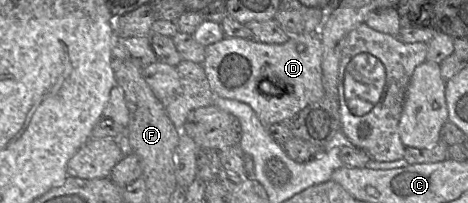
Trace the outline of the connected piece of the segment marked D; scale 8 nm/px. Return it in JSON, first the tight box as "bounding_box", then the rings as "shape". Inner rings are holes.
{"bounding_box":[202,33,325,127],"shape":[[[318,33],[290,35],[282,44],[262,43],[252,38],[224,37],[205,47],[202,65],[206,83],[216,97],[248,104],[267,127],[290,119],[325,96],[322,42]],[[263,80],[268,80],[276,88],[274,95],[260,91],[259,84]]]}

